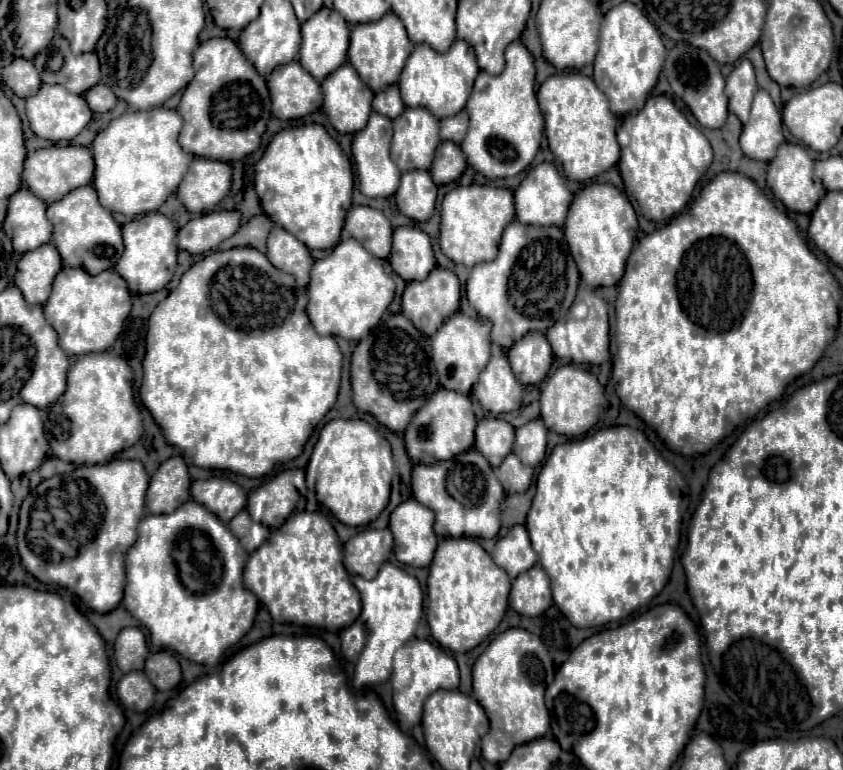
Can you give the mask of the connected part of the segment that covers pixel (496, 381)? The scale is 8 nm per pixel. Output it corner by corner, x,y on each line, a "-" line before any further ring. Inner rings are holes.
492,358
484,372
480,374
478,384
472,390
472,396
480,406
492,414
512,412
520,408
522,402
522,384
510,370
508,358

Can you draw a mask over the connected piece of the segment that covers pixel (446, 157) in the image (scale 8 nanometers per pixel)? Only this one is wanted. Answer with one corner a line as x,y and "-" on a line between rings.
442,142
440,148
436,150
430,174
432,180
436,180
436,184
448,184
458,180
464,168
466,168
466,160
460,146
454,142

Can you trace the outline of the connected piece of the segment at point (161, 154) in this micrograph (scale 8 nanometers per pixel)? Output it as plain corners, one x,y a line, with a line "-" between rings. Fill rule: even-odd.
154,108
148,112
128,110
100,130
90,146
96,162
94,188
100,204
126,216
158,210
164,200
176,192
188,164
194,158
178,144
180,128
182,116
178,110

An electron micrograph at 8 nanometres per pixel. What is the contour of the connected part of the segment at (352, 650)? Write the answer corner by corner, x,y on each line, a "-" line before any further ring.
356,620
354,624
350,624
348,628
344,628
340,632
340,640
342,640
342,654
346,660
358,660
364,644
366,644
366,632
364,632
364,624
360,624
360,620

